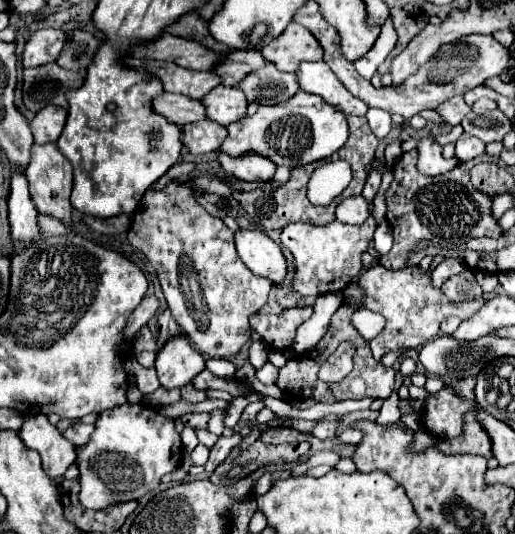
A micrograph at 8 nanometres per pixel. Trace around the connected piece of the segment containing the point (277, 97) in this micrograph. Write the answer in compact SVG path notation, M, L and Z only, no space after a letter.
M267 63L265 67L243 77L237 89L245 93L249 103L257 99L261 105L275 105L293 97L299 91L299 83L293 73L277 71L275 65Z

